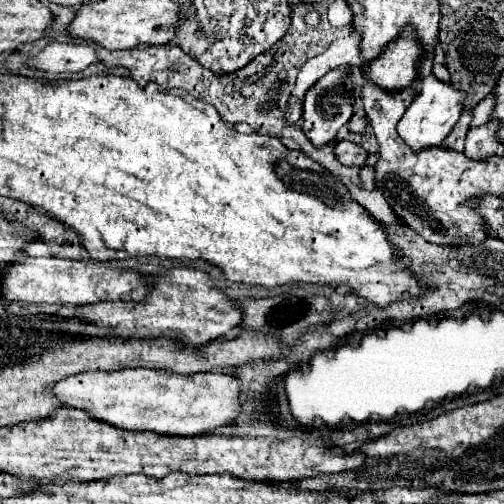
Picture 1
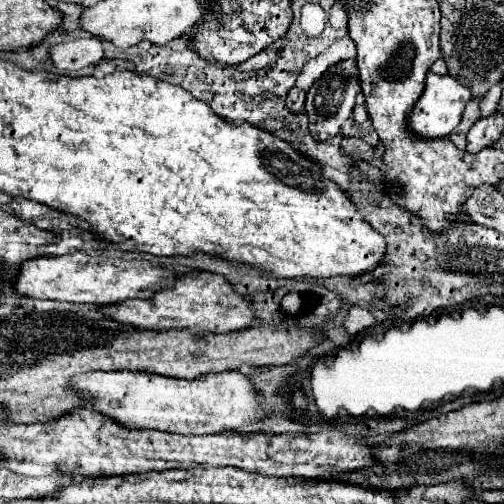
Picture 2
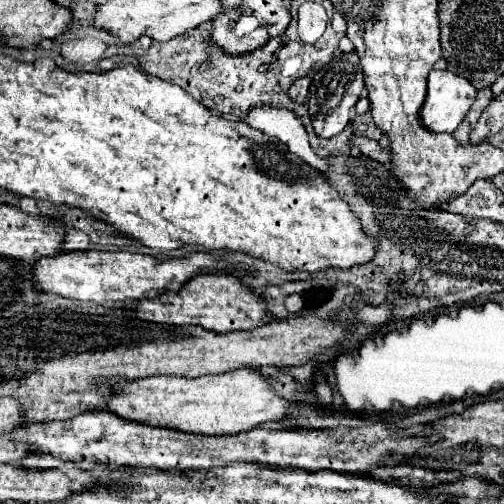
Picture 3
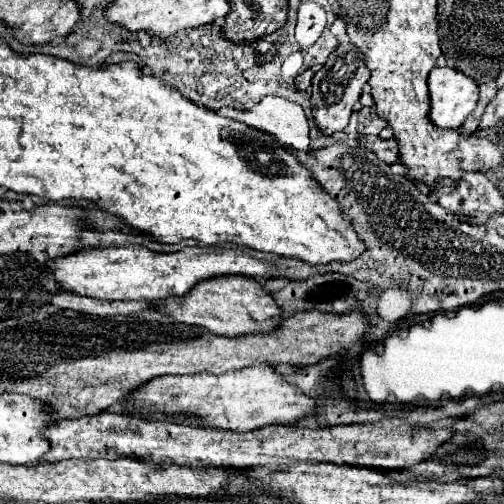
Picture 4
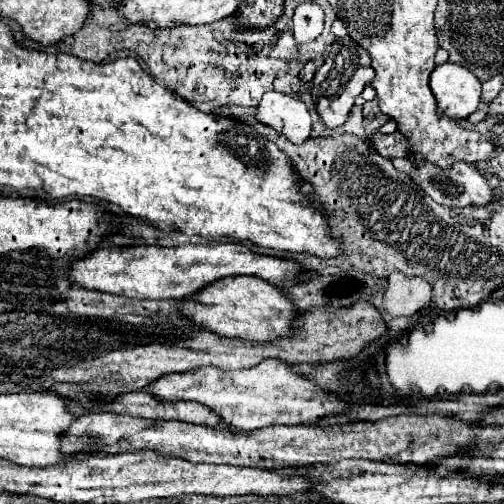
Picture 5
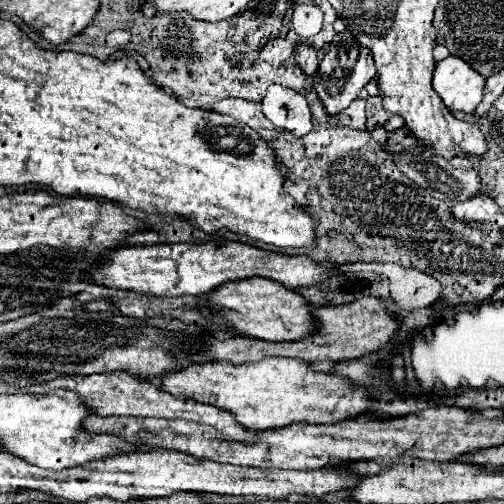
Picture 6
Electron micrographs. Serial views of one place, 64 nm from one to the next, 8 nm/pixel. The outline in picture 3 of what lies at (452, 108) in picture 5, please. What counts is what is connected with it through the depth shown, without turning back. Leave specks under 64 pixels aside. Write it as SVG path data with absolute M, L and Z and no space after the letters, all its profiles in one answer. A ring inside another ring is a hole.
M430 70L428 94L420 118L432 132L454 132L476 100L470 80L450 70Z

